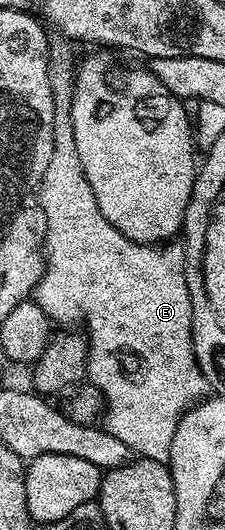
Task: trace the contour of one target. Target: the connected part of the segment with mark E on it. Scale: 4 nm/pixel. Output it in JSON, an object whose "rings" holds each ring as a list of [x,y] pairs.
{"rings":[[[55,90],[52,161],[48,161],[48,169],[38,186],[38,200],[46,218],[44,269],[50,273],[46,283],[39,281],[42,295],[66,295],[70,299],[68,320],[86,319],[90,344],[88,379],[100,389],[104,400],[104,430],[112,433],[112,437],[120,437],[135,456],[169,464],[176,425],[182,414],[207,394],[208,383],[194,359],[194,318],[186,280],[186,248],[178,241],[161,245],[132,241],[100,213],[92,185],[84,177],[80,153],[76,153],[70,112],[73,100],[69,90]]]}

